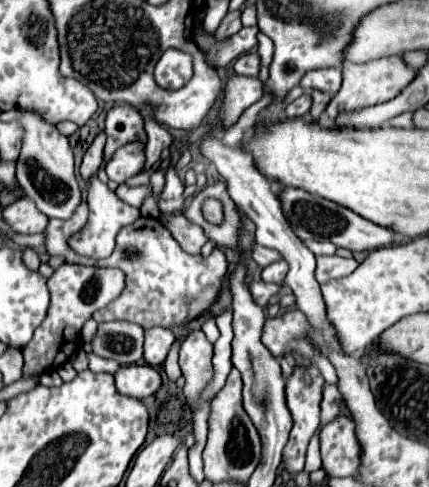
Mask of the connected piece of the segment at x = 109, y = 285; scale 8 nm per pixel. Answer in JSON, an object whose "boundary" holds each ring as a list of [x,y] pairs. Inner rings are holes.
{"boundary":[[[61,265],[53,271],[53,275],[47,279],[47,287],[51,293],[51,305],[47,311],[47,317],[43,323],[35,329],[35,335],[27,347],[23,347],[25,367],[23,373],[43,373],[57,365],[55,357],[61,353],[61,349],[69,343],[79,343],[79,331],[83,323],[93,315],[93,311],[105,307],[113,299],[119,297],[119,293],[125,287],[125,275],[119,269],[101,269],[101,267],[83,267],[83,265]]]}

